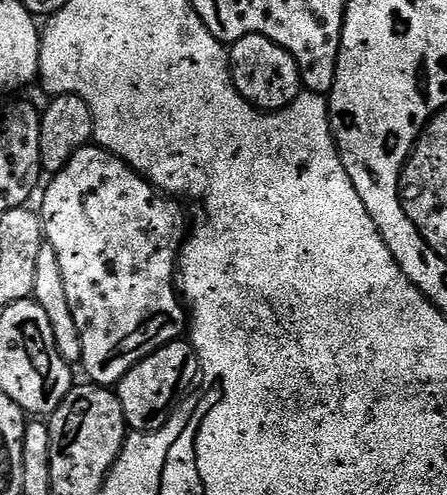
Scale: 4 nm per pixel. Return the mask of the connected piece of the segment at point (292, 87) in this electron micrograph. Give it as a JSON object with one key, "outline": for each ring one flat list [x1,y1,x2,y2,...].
{"outline":[[245,36,235,40,229,45,228,55,230,77,234,79,236,90,255,108,276,112,279,108,287,108,300,95,303,83,298,63,290,52,267,36]]}

